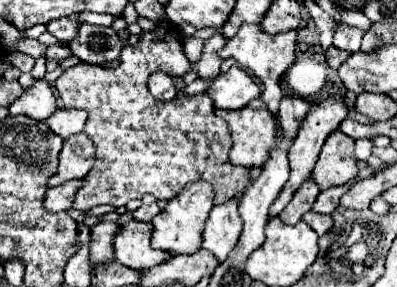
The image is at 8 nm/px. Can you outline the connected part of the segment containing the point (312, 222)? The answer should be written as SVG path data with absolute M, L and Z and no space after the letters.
M305 213L303 215L303 221L319 235L319 237L323 237L325 233L329 233L331 231L331 227L333 227L333 217L331 215L319 215L319 213Z

